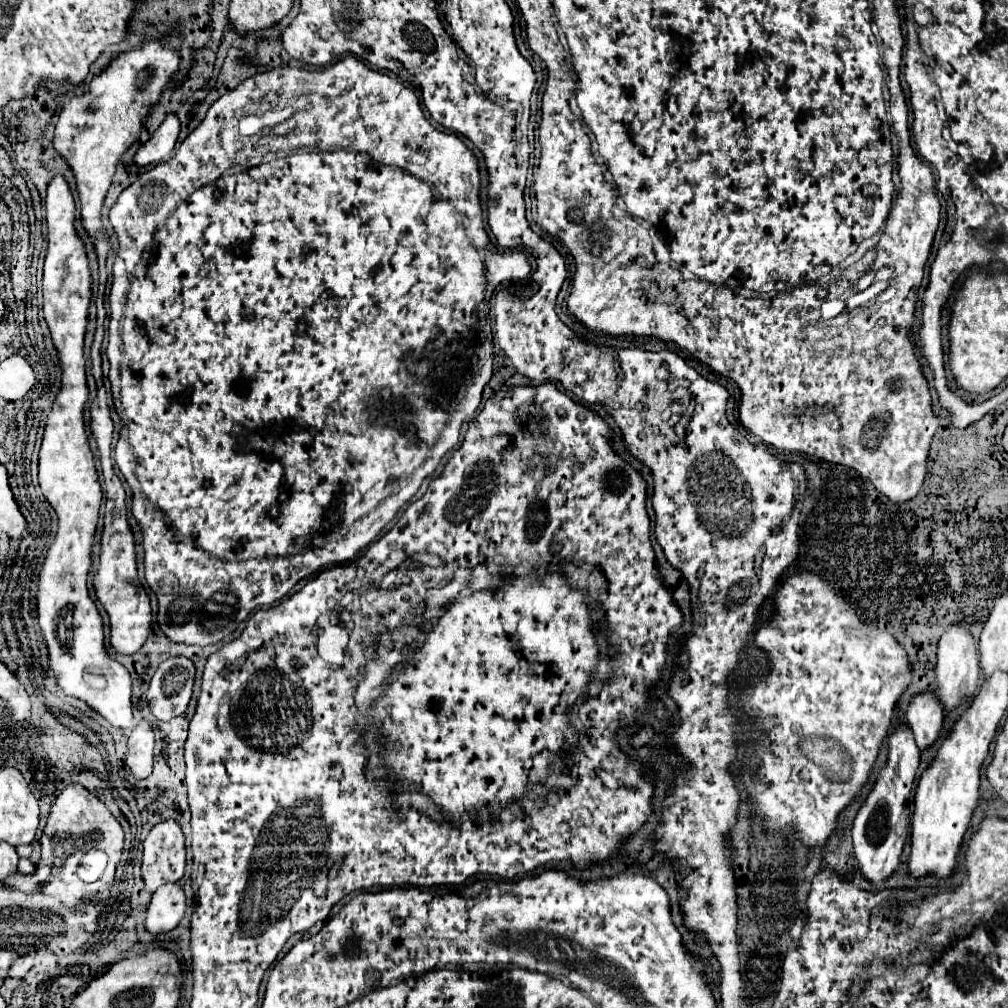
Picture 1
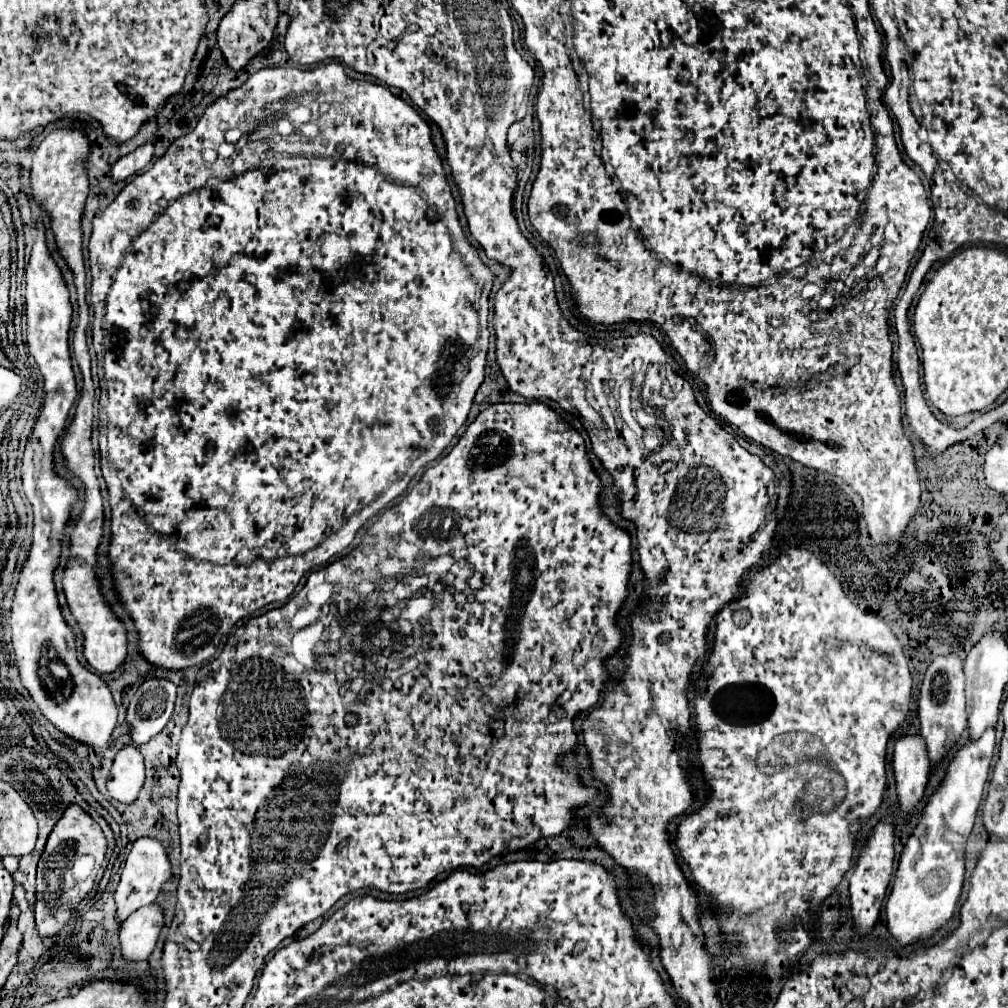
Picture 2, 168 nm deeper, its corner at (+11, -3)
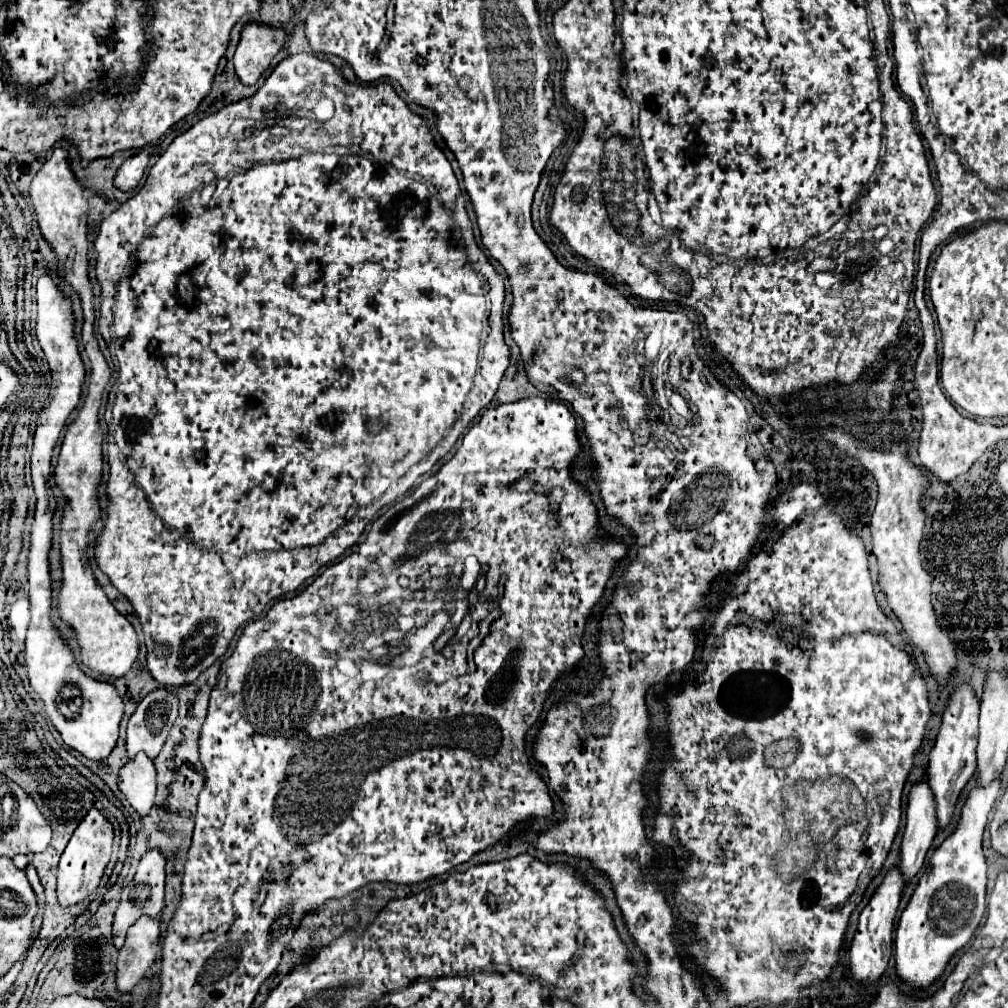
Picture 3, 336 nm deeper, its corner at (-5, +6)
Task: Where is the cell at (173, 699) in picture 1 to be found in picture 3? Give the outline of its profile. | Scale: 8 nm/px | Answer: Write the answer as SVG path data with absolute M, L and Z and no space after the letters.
M158 689L146 695L128 721L126 737L128 759L134 759L136 753L140 751L146 753L150 759L156 759L176 717L178 717L176 695L172 695L166 689Z

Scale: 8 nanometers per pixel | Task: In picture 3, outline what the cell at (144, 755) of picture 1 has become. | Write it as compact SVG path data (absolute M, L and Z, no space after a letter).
M138 753L132 761L128 761L120 769L118 789L140 817L148 815L156 797L156 769L152 759Z

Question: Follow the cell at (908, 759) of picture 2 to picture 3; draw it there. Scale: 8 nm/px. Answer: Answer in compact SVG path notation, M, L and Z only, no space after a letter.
M922 779L910 791L906 831L900 845L898 869L900 873L904 873L904 885L910 885L910 881L924 867L924 859L934 841L934 835L936 835L934 797L928 779Z

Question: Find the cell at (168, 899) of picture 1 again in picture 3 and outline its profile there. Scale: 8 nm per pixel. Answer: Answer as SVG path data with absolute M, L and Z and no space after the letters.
M150 917L138 919L126 935L126 943L116 959L116 989L132 991L140 983L156 959L160 949L160 923Z

